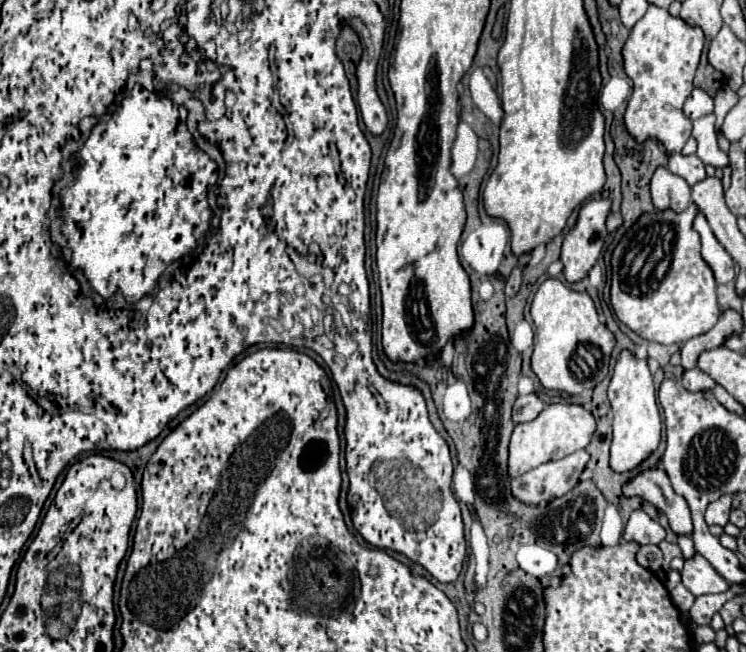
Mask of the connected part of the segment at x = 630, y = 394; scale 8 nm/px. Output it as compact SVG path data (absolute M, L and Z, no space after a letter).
M624 350L620 354L620 360L616 362L614 376L608 386L608 398L614 412L614 424L612 424L614 440L610 446L610 468L618 474L624 474L640 466L660 444L662 422L648 362L636 360L634 354Z

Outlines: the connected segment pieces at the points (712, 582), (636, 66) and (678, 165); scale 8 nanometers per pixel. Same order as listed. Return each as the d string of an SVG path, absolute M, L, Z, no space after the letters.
M694 554L694 558L686 560L684 570L682 570L682 584L694 594L716 594L716 592L726 592L730 584L712 568L712 564L700 556Z
M650 6L644 18L636 22L624 44L624 70L634 82L630 102L626 106L626 128L638 140L658 140L668 152L680 152L692 134L692 122L684 116L682 106L692 92L692 80L700 62L704 34L700 28L688 26L682 18L670 16L668 10Z
M672 154L668 158L668 170L672 174L682 176L690 186L702 182L706 178L704 164L698 156L682 156L682 154Z

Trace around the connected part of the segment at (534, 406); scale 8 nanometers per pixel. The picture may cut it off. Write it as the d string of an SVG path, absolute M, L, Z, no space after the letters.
M528 394L528 396L518 396L516 404L514 404L514 412L512 418L516 424L520 422L530 422L534 420L542 410L544 410L544 402L538 398L538 394Z

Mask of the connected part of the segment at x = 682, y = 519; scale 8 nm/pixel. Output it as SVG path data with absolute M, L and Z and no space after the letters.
M662 468L648 470L636 476L632 482L624 484L626 496L642 496L652 502L660 512L668 516L670 530L676 536L692 536L692 518L690 508L682 496L678 496L668 480L668 474Z

